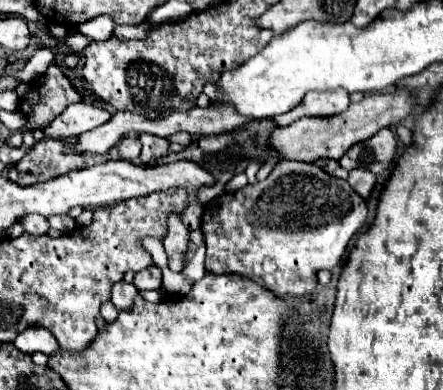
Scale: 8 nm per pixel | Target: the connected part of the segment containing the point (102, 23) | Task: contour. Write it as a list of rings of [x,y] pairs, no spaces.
[[[98,16],[94,20],[88,20],[84,24],[78,24],[74,26],[76,32],[92,38],[92,40],[106,40],[114,34],[114,28],[116,28],[116,22],[108,16]]]

